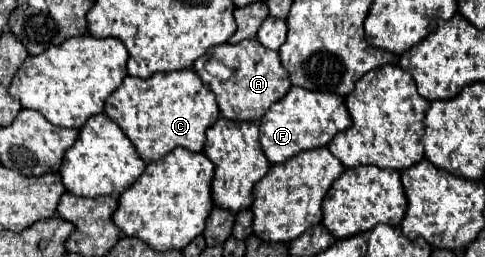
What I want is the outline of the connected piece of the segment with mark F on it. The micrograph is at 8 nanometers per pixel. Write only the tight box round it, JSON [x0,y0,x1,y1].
[260,87,350,163]

